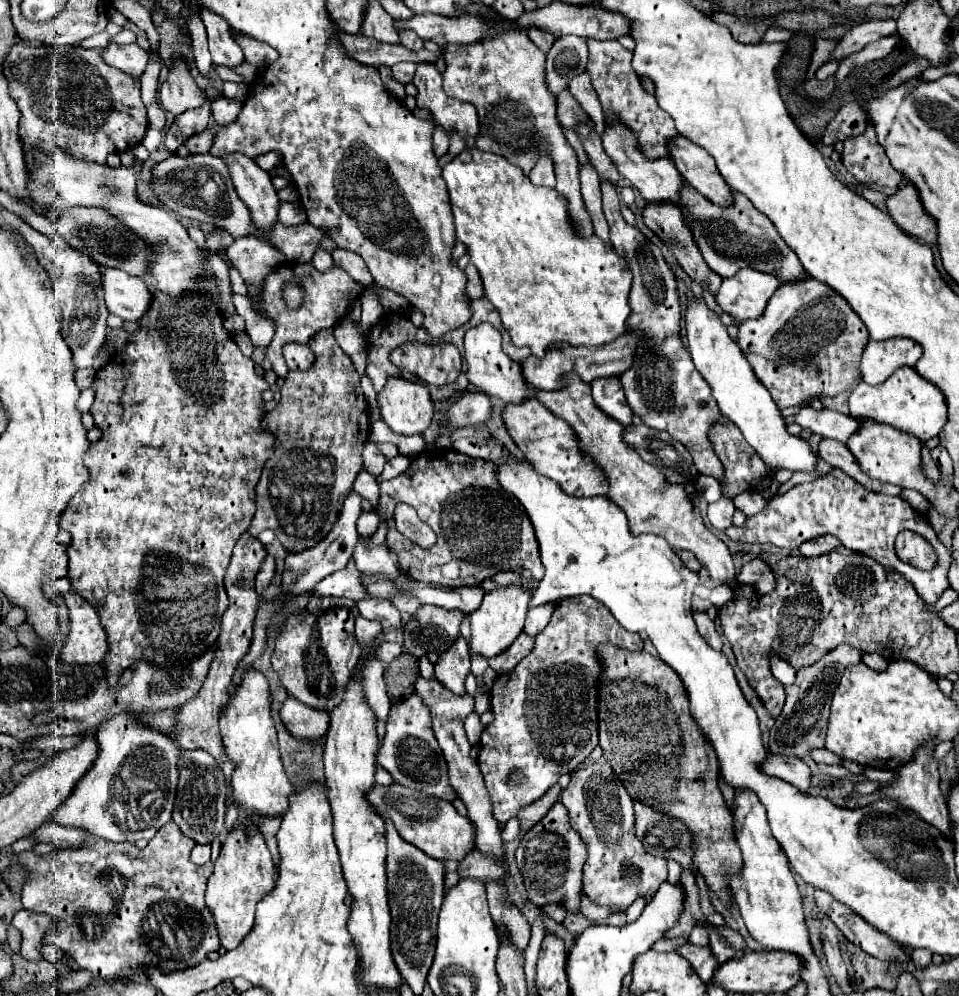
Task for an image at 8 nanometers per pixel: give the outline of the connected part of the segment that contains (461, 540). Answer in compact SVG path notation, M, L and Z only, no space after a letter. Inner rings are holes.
M428 448L422 454L418 454L410 468L400 474L398 478L380 482L380 500L378 500L378 516L388 524L388 536L386 546L400 556L400 568L410 574L416 580L422 582L434 582L434 584L446 584L446 586L476 586L482 580L490 578L492 574L506 572L506 570L528 570L534 580L538 582L544 576L544 566L540 562L540 550L538 542L532 530L532 522L526 514L526 510L520 506L512 494L504 492L500 488L500 482L496 482L496 466L490 460L482 458L470 458L466 454L460 454L456 450L448 448ZM398 502L406 502L416 508L418 516L436 532L438 542L430 548L420 548L412 544L406 536L402 536L394 526L394 508ZM448 562L456 562L460 568L460 574L456 580L448 580L440 570Z

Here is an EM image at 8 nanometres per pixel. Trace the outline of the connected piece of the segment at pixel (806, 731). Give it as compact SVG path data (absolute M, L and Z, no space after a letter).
M840 644L836 650L826 654L820 662L814 666L806 666L796 672L796 680L792 686L786 686L786 704L782 708L782 714L776 718L774 728L770 730L768 748L772 754L784 754L784 756L808 756L814 748L824 748L824 736L826 736L826 724L828 724L828 712L830 712L830 700L836 688L838 678L850 664L860 664L862 652L854 650L848 644Z

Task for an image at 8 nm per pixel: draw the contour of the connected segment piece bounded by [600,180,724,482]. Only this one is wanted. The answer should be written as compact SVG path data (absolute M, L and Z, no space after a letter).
M608 180L600 182L602 188L602 208L604 216L610 224L610 240L614 244L616 254L620 254L634 280L628 296L628 304L632 314L628 318L628 332L640 332L640 346L636 346L636 358L632 366L620 376L626 400L636 416L650 428L664 430L678 442L682 442L700 474L714 476L718 482L724 476L724 466L716 458L712 450L712 442L708 440L708 432L722 418L712 394L710 386L704 382L700 372L694 368L690 354L680 336L682 308L680 294L676 286L676 276L664 260L660 248L652 244L638 228L630 226L620 214L620 196L616 186Z

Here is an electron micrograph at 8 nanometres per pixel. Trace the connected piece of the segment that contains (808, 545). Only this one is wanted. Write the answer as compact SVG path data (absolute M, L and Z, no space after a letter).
M826 534L826 536L820 536L820 538L814 538L814 540L808 540L800 546L800 552L804 558L812 558L812 556L820 556L820 554L826 554L826 552L832 552L834 548L840 546L840 540Z

